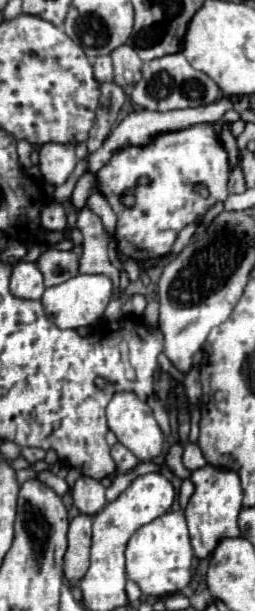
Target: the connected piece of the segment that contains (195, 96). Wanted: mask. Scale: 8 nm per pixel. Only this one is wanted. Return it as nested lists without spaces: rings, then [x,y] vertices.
[[[168,54],[150,62],[144,62],[142,68],[142,80],[134,86],[132,92],[132,102],[142,106],[144,110],[158,110],[158,112],[168,112],[168,110],[178,110],[178,108],[196,108],[204,104],[212,104],[220,98],[220,88],[218,84],[208,78],[204,72],[194,70],[184,54]]]

